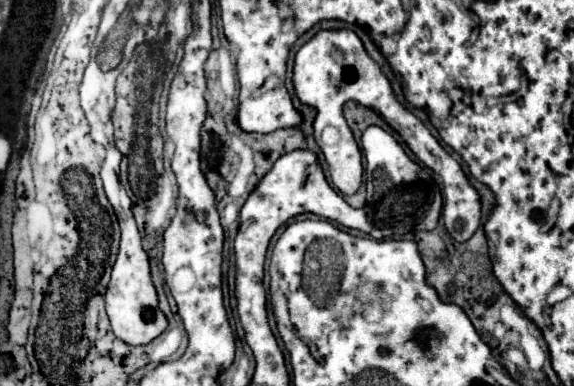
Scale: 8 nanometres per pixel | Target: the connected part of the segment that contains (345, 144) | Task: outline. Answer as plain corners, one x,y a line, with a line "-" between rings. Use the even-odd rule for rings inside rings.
322,29
310,41
306,41
294,57
292,81
298,99
318,109
314,121
314,137
316,143
322,147
332,181
342,193
352,195
354,191
358,191
362,183
362,153
360,149
356,149
354,135
342,115
342,105
346,101
358,101
360,105
372,108
376,113
382,113
384,121
390,121
390,127
406,141
412,153
428,169
442,177
444,196
442,217
446,221
446,229
450,231
450,235
456,241
468,241
474,235
482,217
480,193
470,185
460,163
436,141
428,127
396,99
388,77
382,73
380,65
366,53
360,37
352,29
-
456,223
462,223
462,227
458,229

